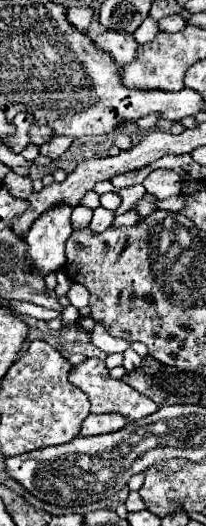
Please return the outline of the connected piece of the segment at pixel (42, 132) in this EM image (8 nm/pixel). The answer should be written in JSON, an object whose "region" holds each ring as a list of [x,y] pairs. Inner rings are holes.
{"region":[[[34,123],[32,129],[30,129],[30,139],[32,139],[34,145],[42,145],[42,143],[52,139],[52,133],[50,133],[50,129],[46,125],[36,125]]]}

